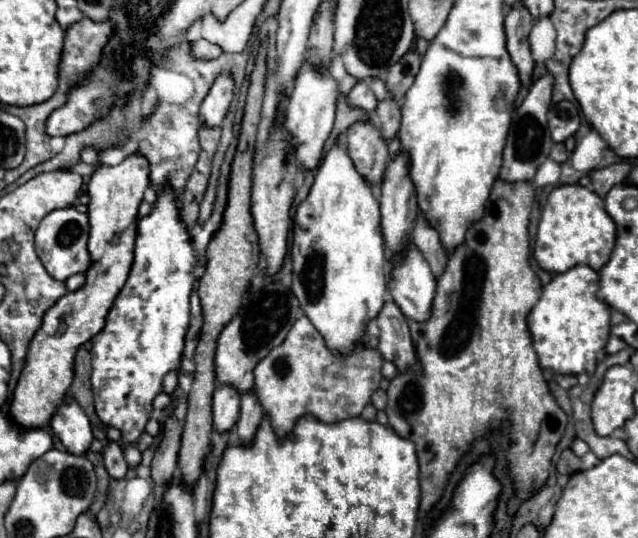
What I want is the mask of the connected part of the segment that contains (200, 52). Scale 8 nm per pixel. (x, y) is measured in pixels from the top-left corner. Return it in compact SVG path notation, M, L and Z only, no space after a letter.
M197 40L197 42L191 42L191 48L189 48L191 56L193 58L199 58L199 60L213 60L213 58L219 58L221 56L221 48L207 42L207 40Z

